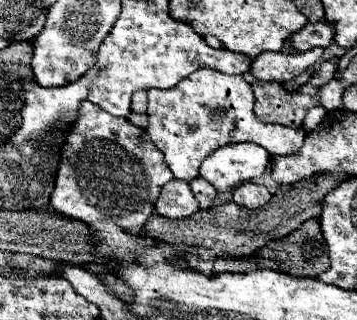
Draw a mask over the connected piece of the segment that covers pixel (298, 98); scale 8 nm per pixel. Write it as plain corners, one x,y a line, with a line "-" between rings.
329,59
329,61
323,61
317,69
315,69
315,75
309,79
307,85
301,87
301,91
297,93
289,93
283,89
283,85
263,85
263,81
257,81
253,83
253,91
255,91
255,115
263,121
263,123
277,123
277,125
287,125
287,127
301,127
303,125
303,119
307,115
307,111
311,107
317,107
321,105
319,101
319,87
323,87
325,83
331,81
333,77
333,71
335,71
335,65
337,65
337,59

